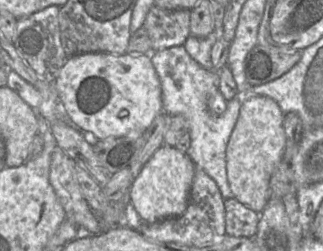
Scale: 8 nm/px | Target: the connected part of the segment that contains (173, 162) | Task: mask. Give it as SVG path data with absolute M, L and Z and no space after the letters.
M163 144L134 179L128 192L128 202L133 205L144 223L179 217L187 209L195 170L196 165L187 153Z

